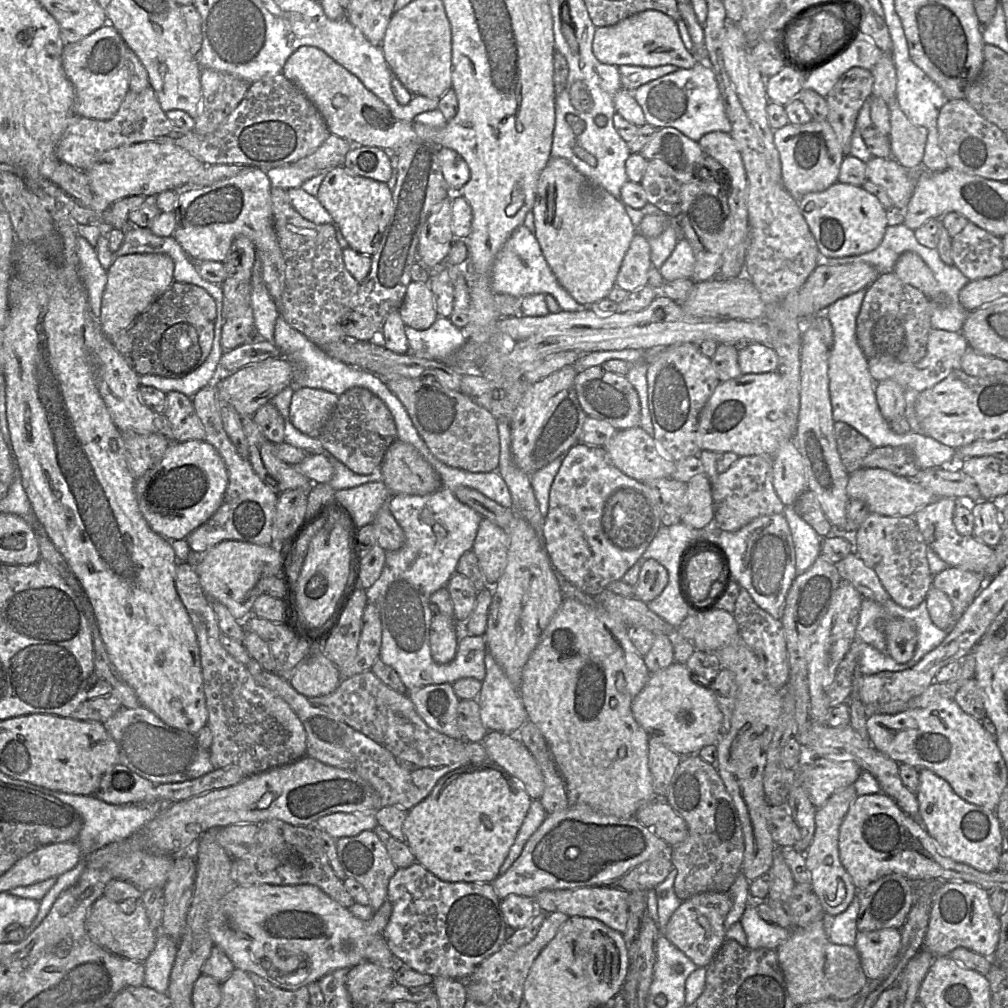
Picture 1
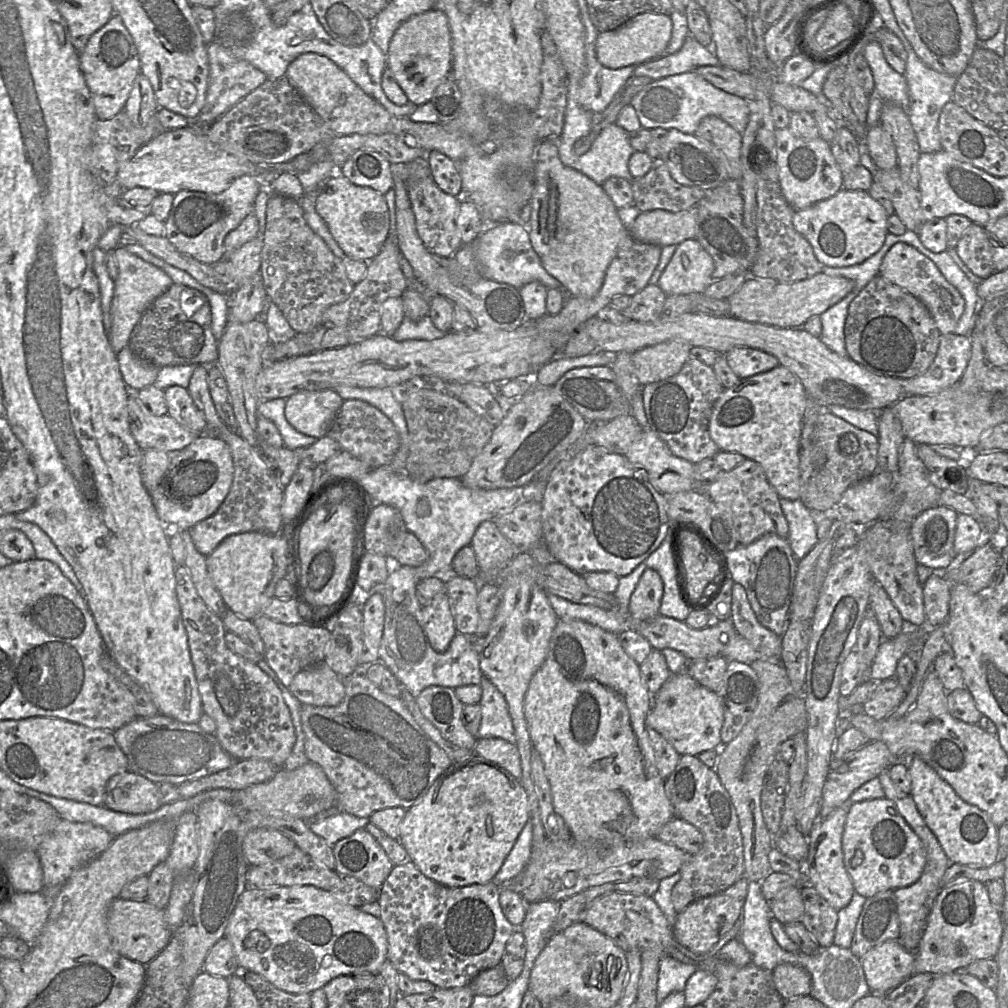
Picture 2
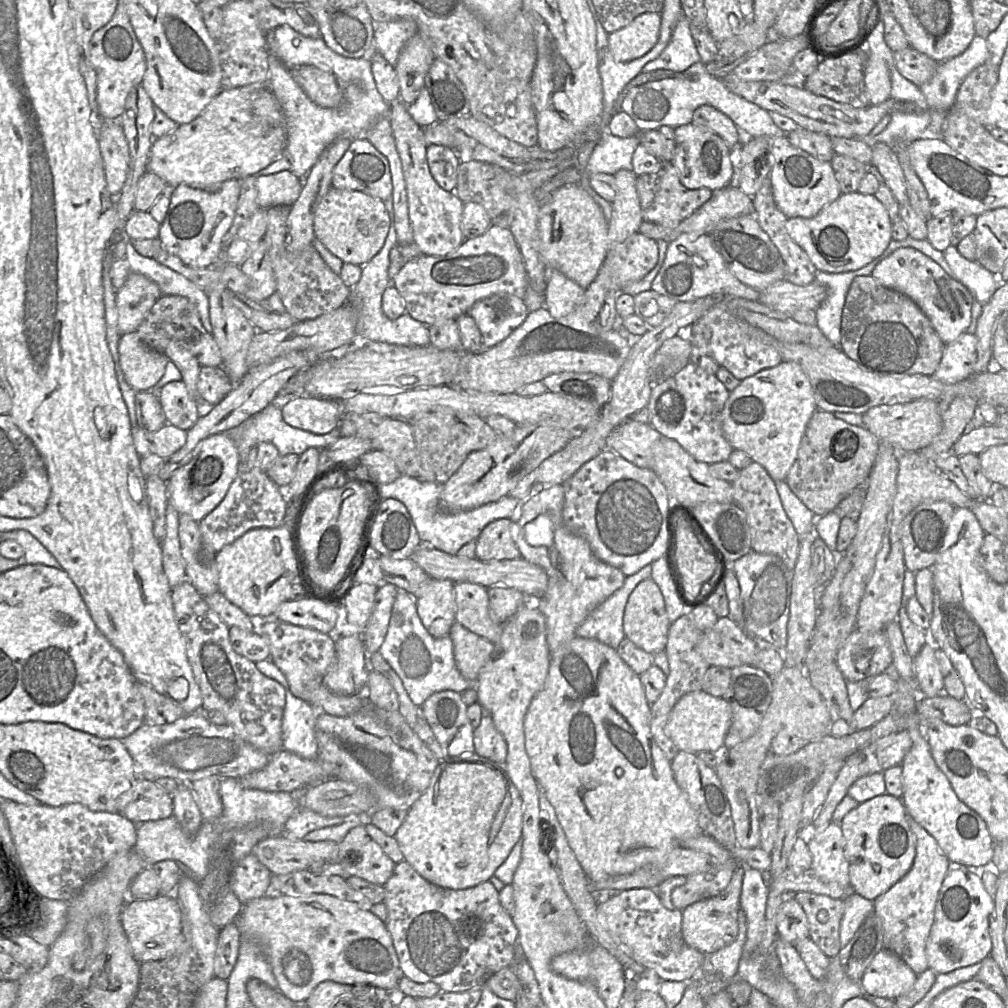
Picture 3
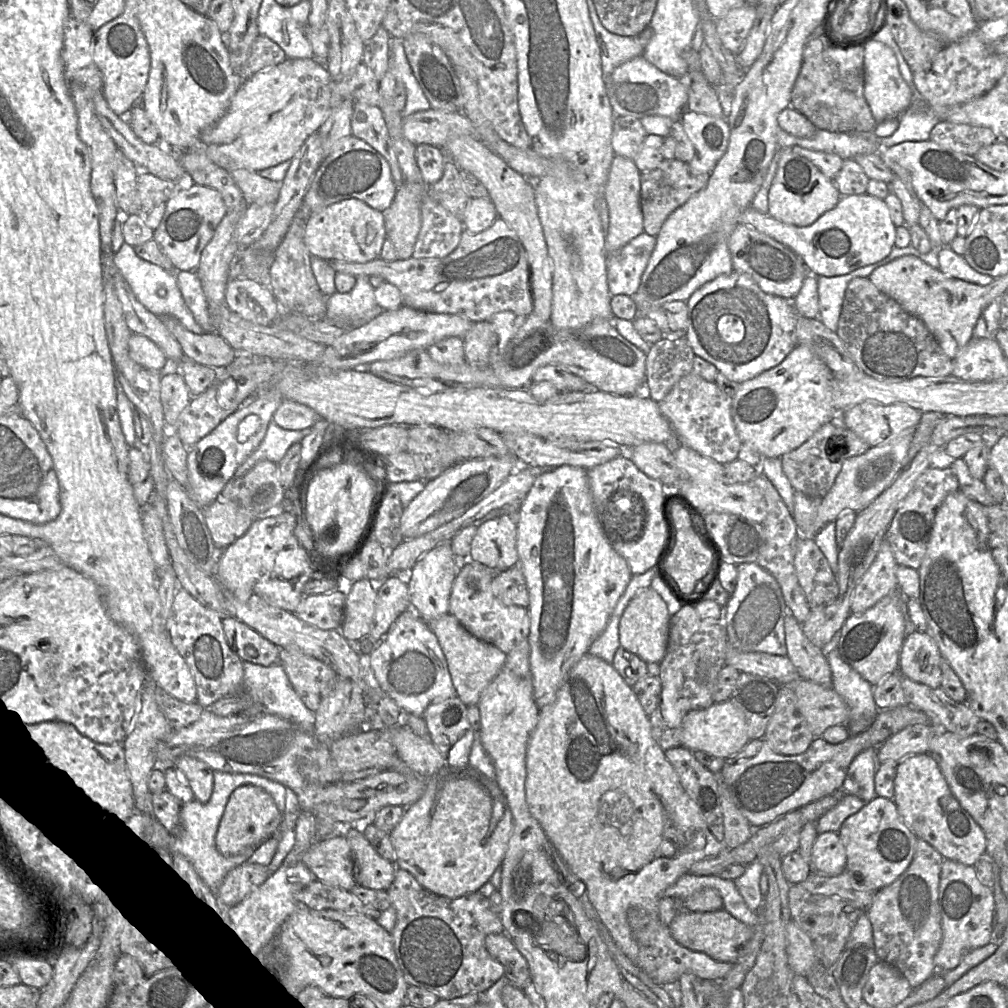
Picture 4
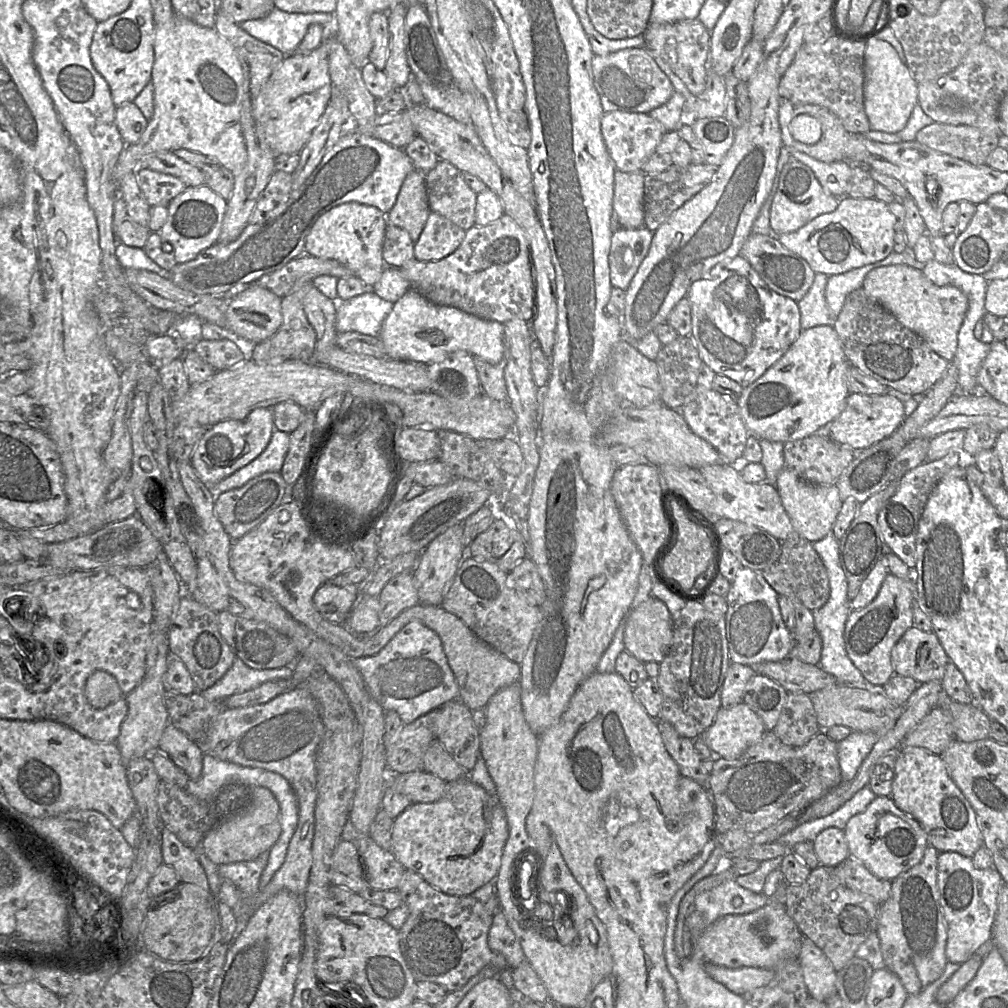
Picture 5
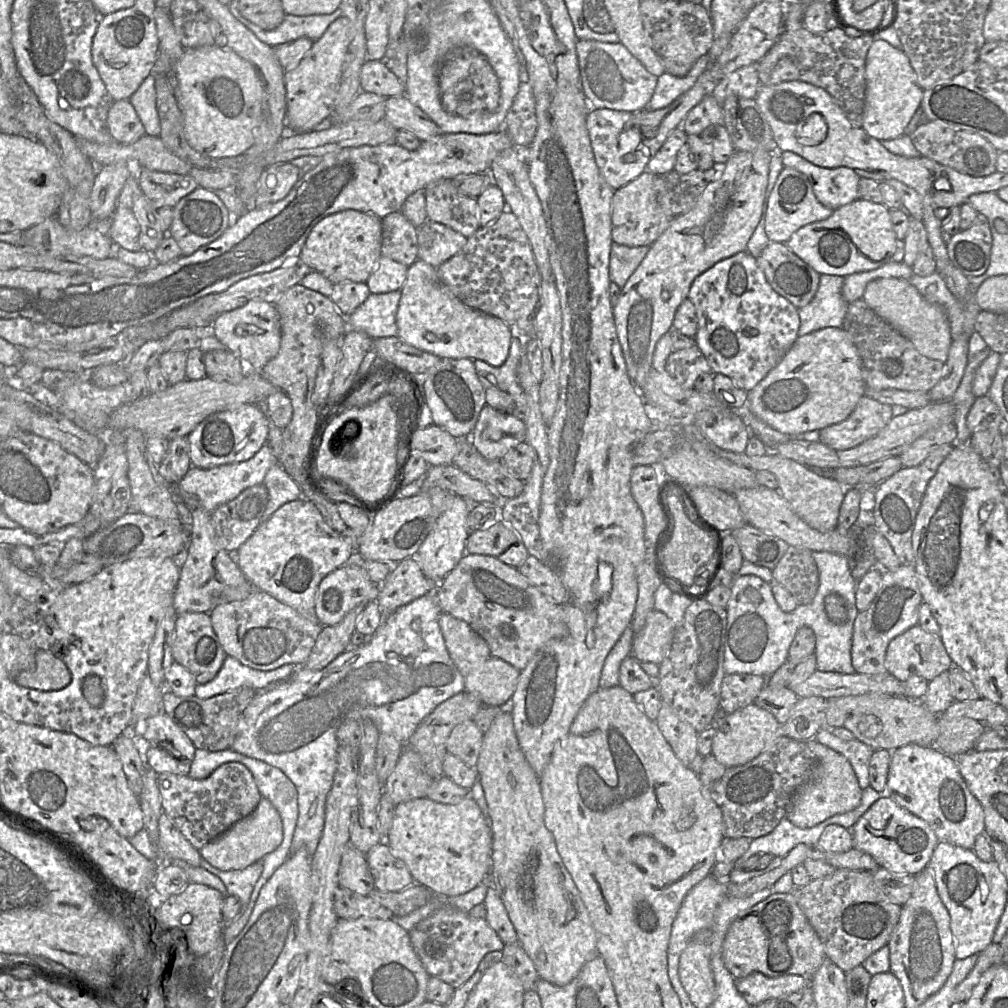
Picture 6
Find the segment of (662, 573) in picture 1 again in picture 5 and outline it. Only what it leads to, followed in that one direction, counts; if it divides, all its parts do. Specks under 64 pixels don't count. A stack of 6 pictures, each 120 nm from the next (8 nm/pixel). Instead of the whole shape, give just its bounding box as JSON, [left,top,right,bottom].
[625,596,673,663]

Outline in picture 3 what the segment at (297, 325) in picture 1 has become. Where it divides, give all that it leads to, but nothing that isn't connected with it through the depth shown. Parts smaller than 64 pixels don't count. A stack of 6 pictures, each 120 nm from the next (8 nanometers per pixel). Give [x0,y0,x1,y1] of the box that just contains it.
[264,206,349,322]

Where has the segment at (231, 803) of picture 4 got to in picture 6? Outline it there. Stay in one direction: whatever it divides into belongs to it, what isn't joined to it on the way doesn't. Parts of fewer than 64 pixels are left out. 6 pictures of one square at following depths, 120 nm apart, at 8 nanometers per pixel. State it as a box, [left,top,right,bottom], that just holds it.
[200,797,283,871]

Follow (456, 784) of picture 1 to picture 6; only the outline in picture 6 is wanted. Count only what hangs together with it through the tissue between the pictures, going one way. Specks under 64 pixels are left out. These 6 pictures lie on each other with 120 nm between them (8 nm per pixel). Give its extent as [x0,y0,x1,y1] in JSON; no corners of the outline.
[384,796,492,897]

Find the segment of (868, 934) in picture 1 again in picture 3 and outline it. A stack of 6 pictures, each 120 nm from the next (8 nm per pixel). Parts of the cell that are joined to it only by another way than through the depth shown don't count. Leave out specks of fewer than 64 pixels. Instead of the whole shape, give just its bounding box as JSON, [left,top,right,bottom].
[860,948,917,1000]

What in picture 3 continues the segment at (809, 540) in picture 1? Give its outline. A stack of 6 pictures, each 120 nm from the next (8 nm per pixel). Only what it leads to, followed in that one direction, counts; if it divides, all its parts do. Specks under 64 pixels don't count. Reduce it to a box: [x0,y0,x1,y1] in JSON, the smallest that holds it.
[775,480,818,539]

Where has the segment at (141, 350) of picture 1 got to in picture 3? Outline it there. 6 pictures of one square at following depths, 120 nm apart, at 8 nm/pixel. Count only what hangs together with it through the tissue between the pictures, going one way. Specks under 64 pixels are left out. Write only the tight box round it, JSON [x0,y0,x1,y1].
[136,295,222,367]

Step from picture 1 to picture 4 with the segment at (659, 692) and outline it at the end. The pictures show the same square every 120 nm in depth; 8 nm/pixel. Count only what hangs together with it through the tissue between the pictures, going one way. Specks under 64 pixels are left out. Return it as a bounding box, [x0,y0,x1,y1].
[681,700,750,759]

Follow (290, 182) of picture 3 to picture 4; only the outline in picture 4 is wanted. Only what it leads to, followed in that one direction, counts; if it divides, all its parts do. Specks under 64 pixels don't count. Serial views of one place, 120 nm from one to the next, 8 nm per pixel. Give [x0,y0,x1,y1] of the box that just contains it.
[228,169,282,205]

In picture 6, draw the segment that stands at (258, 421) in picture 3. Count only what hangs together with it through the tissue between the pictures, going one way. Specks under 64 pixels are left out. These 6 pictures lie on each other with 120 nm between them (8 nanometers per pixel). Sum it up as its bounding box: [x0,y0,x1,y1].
[172,444,278,513]

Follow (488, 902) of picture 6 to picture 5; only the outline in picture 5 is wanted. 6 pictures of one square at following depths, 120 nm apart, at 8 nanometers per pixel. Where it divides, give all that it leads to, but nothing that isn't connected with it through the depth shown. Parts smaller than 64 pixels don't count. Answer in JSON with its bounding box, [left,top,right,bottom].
[488,910,526,969]

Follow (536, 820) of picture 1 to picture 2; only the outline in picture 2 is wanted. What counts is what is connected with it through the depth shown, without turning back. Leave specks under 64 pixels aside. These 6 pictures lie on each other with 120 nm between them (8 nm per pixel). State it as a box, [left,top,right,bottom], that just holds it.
[491,820,532,886]

